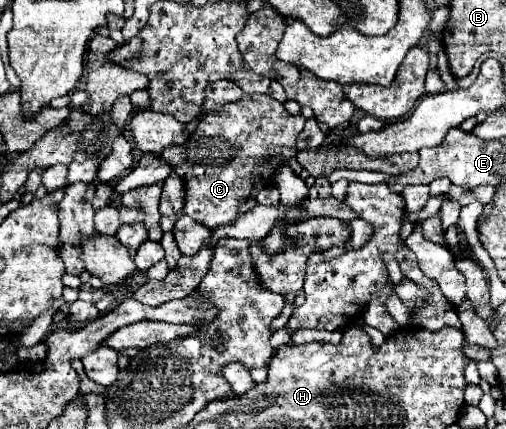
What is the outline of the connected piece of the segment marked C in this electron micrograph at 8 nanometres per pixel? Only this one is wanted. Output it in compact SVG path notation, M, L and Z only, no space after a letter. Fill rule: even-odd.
M243 95L239 101L221 107L221 111L207 113L187 143L161 153L185 181L185 215L211 229L231 225L257 205L257 193L271 185L281 165L287 163L299 175L303 167L295 159L295 139L303 131L305 121L303 115L289 115L283 103L271 95Z

